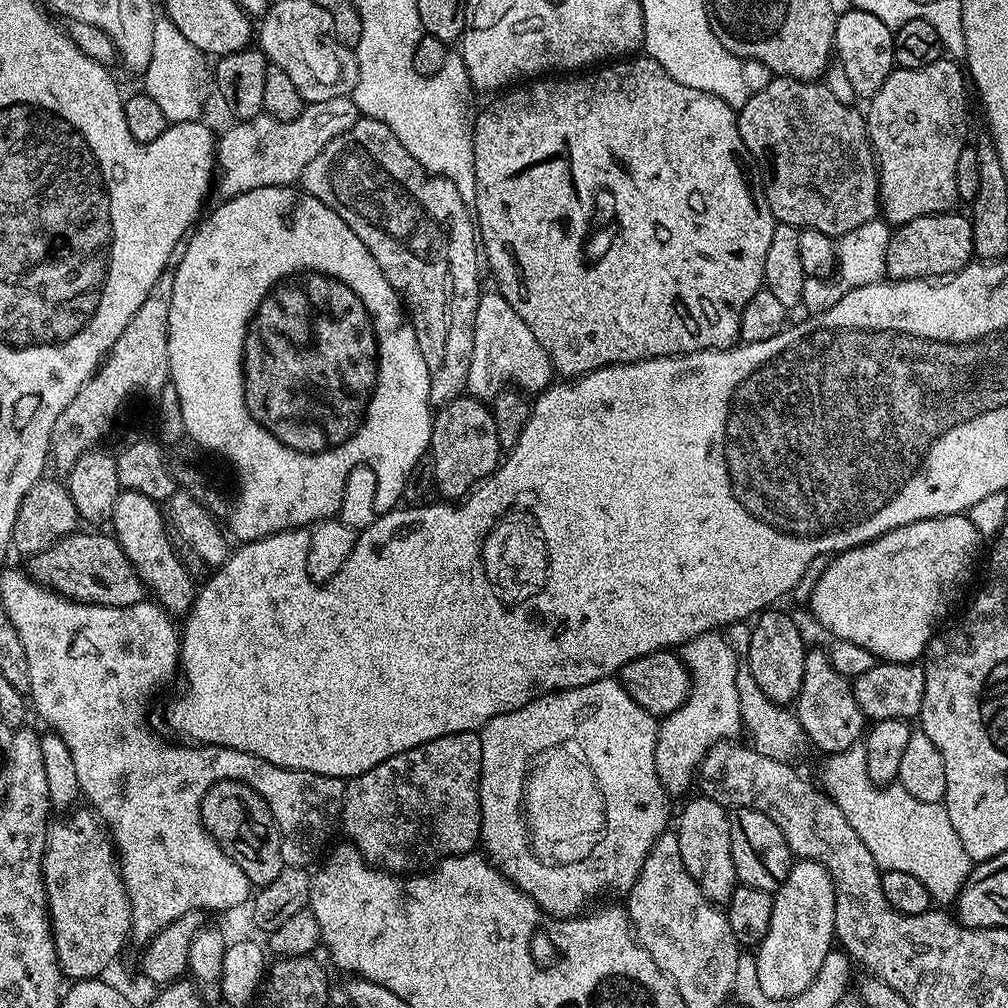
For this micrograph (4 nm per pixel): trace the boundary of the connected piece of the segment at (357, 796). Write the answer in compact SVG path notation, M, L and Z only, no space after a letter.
M479 731L446 734L378 762L344 786L342 832L369 864L393 874L419 874L480 844Z

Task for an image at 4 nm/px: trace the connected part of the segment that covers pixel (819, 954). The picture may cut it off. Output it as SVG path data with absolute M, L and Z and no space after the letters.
M797 859L788 871L786 882L782 882L780 889L774 893L772 905L774 914L770 914L770 930L766 930L766 938L762 938L754 952L758 986L762 986L762 994L766 994L766 998L793 1000L808 989L818 970L824 967L826 954L834 948L834 886L830 874L818 862Z

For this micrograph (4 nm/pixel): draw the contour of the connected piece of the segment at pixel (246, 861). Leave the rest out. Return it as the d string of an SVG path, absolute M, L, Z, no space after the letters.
M218 780L202 798L200 821L214 842L246 874L249 885L266 888L286 866L286 857L280 845L280 827L266 806L266 802L248 784L241 780Z

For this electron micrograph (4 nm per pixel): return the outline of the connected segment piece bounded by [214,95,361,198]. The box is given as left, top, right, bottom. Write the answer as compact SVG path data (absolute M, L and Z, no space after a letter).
M346 95L330 98L330 102L307 105L302 114L293 120L275 120L267 114L258 115L252 120L241 120L232 126L236 128L228 128L224 133L219 133L216 146L218 179L214 184L215 191L220 191L221 197L227 198L255 188L283 188L295 185L304 167L314 162L314 158L318 158L318 154L322 154L322 150L330 146L330 142L338 138L338 134L350 130L350 126L354 126L359 119L361 115L358 106L351 95Z

